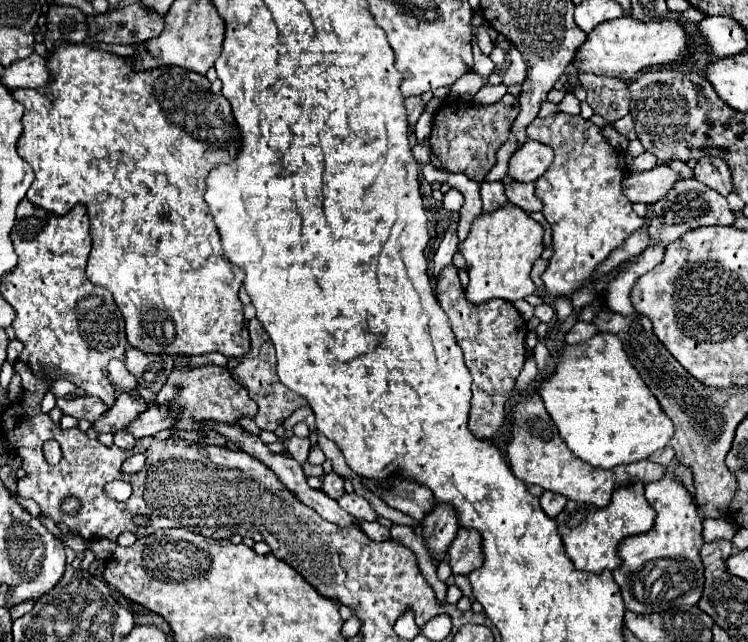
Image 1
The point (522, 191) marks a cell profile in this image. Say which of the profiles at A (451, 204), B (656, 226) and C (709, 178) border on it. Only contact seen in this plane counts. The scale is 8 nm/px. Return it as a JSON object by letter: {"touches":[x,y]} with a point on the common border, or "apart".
{"A":"apart","B":"apart","C":"apart"}

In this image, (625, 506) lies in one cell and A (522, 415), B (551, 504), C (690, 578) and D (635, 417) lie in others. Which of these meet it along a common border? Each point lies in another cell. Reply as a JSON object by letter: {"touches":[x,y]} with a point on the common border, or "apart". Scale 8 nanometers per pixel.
{"A":{"touches":[610,497]},"B":{"touches":[562,509]},"C":{"touches":[636,534]},"D":"apart"}

